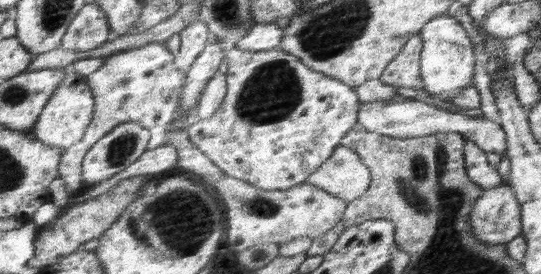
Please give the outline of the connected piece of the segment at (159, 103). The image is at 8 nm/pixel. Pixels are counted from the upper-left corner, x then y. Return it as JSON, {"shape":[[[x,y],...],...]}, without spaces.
{"shape":[[[153,43],[104,58],[102,67],[86,76],[86,84],[90,86],[96,99],[94,117],[84,137],[62,153],[58,177],[64,181],[68,193],[72,194],[82,187],[82,163],[85,155],[98,139],[104,138],[117,126],[126,122],[138,122],[142,127],[152,129],[171,124],[176,117],[178,102],[181,101],[185,79],[186,72],[174,67],[174,56],[164,43]]]}

